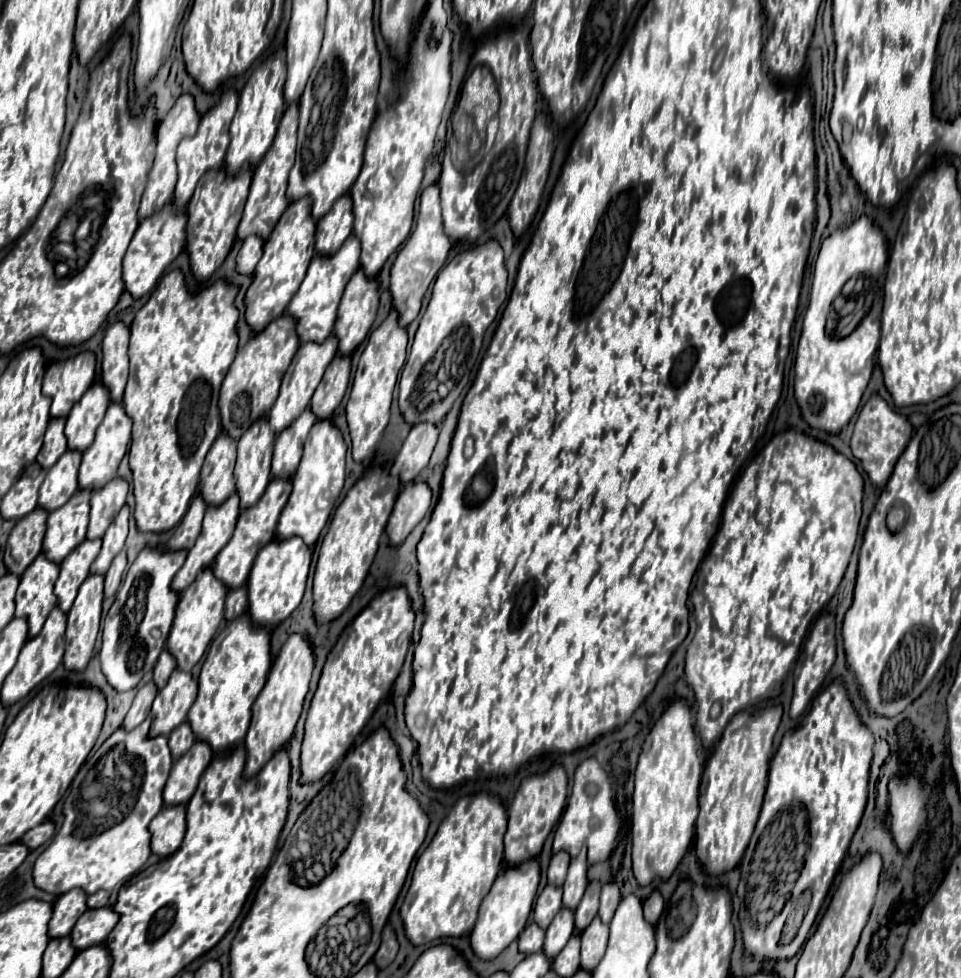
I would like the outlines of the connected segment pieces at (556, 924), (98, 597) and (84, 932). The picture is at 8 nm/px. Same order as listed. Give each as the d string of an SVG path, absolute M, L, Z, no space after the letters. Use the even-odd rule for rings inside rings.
M561 907L559 913L553 917L551 925L547 927L547 935L545 935L545 945L543 945L543 953L553 959L569 941L569 937L573 935L575 927L573 927L573 911L567 907Z
M89 575L79 587L79 595L67 613L63 665L71 671L83 671L91 659L101 621L103 575Z
M99 907L99 909L87 909L75 923L71 931L71 941L75 949L87 949L91 945L101 945L105 943L107 935L119 921L119 915L109 907Z

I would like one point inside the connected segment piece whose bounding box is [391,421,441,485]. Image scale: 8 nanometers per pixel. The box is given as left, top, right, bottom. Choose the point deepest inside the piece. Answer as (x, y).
(417, 448)

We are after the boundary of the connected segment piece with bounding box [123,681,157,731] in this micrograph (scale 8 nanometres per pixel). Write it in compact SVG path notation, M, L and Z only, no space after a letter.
M149 681L147 685L143 685L137 691L135 701L133 701L133 705L131 705L131 709L129 709L129 713L127 713L125 721L123 721L125 731L131 731L131 729L135 729L137 725L141 725L145 721L145 717L151 711L151 703L155 699L155 693L157 693L157 687L155 687L153 681Z

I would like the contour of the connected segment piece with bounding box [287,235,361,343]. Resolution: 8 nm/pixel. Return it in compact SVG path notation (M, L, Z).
M351 235L339 247L339 251L333 253L331 257L315 255L311 259L307 275L305 275L301 287L297 289L295 297L291 299L289 307L287 307L287 313L297 319L297 335L299 335L301 341L321 343L325 337L331 335L333 323L335 323L335 317L337 317L337 305L339 305L339 299L343 295L343 289L345 289L349 277L359 267L359 251L361 251L359 239L355 235Z

